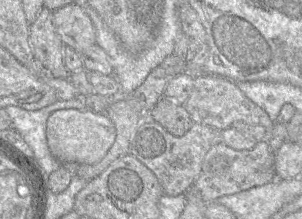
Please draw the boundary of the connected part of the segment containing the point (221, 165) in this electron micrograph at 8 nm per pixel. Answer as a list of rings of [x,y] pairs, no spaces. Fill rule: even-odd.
[[[267,140],[260,141],[250,150],[234,150],[216,141],[206,153],[201,171],[192,188],[198,191],[206,203],[216,202],[223,196],[236,194],[254,187],[266,185],[275,179],[275,153]]]

